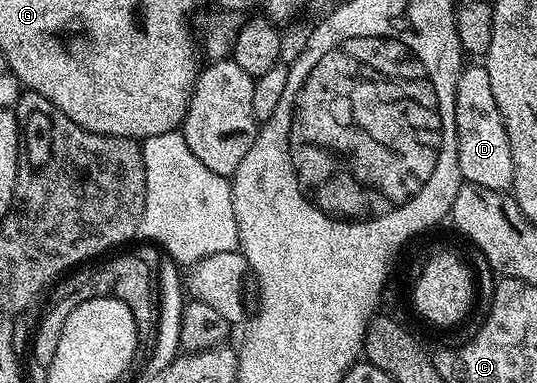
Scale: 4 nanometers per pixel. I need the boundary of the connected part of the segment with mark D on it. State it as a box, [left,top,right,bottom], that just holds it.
[454,63,514,191]

